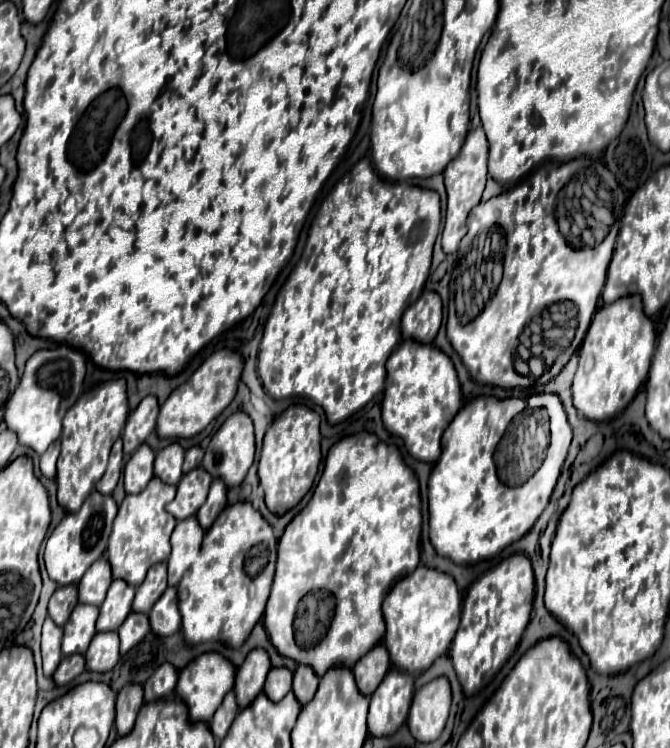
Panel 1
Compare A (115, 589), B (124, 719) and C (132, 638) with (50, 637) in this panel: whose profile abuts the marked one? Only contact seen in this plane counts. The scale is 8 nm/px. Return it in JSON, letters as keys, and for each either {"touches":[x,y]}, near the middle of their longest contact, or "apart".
{"A":"apart","B":"apart","C":"apart"}

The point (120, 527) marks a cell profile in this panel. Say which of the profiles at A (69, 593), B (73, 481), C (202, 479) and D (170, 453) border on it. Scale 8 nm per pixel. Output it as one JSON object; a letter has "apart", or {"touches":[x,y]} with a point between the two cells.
{"A":"apart","B":"apart","C":{"touches":[169,503]},"D":{"touches":[164,481]}}

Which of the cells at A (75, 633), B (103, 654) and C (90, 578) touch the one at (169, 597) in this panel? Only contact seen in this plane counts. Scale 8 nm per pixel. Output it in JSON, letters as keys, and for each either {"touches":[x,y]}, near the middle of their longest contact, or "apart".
{"A":"apart","B":"apart","C":"apart"}

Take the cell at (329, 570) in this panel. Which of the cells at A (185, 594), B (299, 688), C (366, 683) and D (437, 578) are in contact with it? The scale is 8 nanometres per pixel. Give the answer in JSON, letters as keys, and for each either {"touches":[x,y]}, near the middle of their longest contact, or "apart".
{"A":{"touches":[267,599]},"B":{"touches":[311,668]},"C":{"touches":[365,653]},"D":{"touches":[384,598]}}

